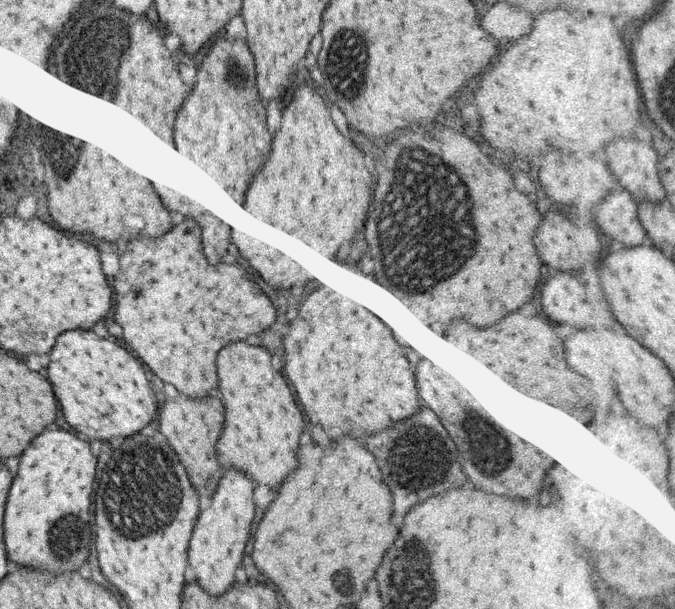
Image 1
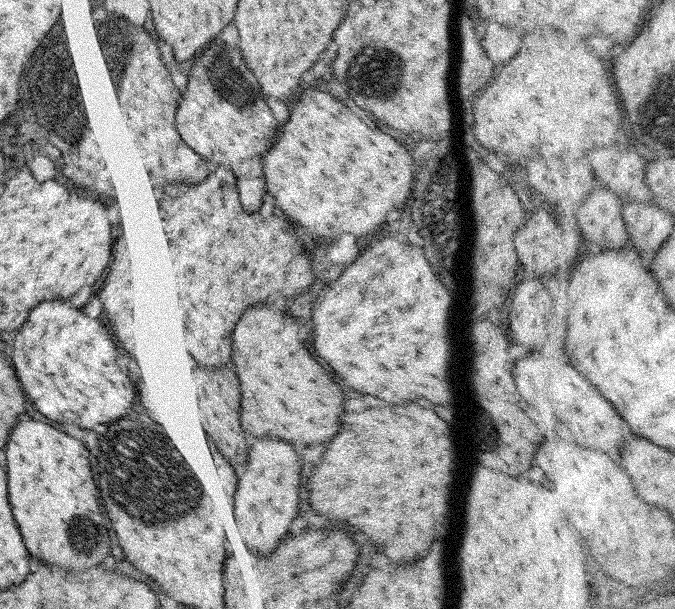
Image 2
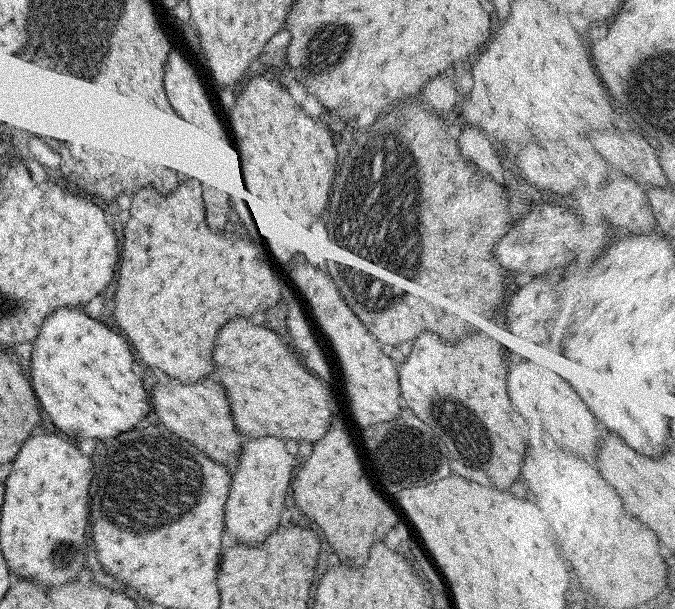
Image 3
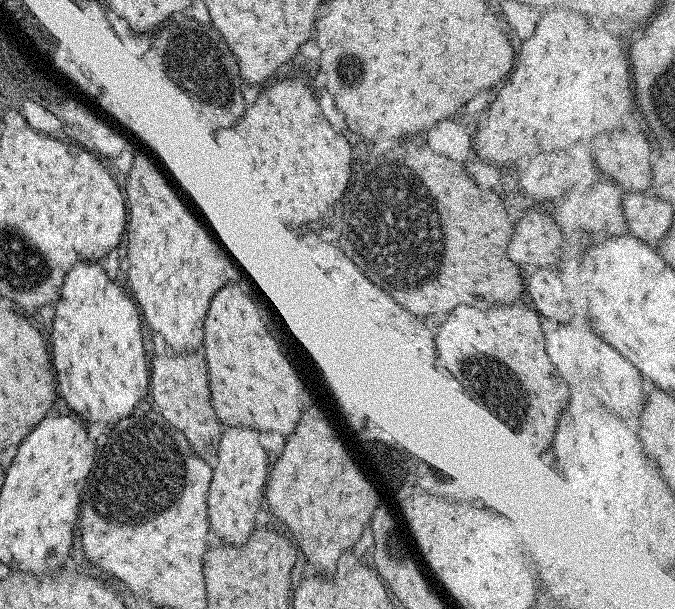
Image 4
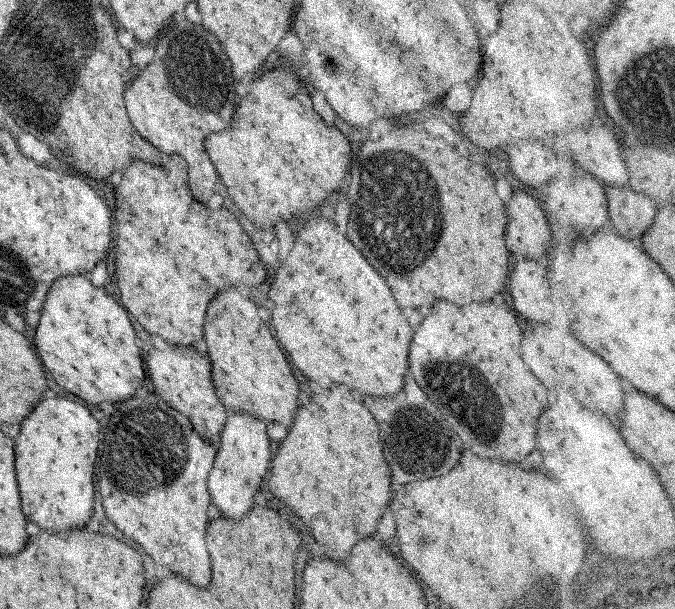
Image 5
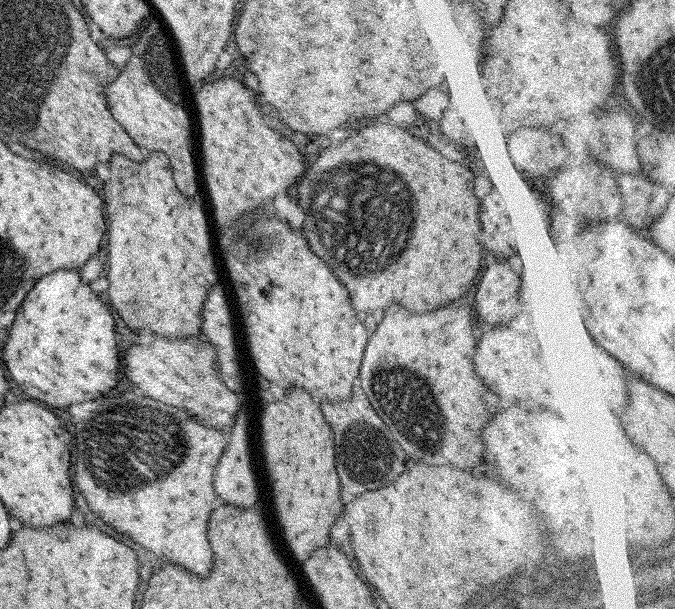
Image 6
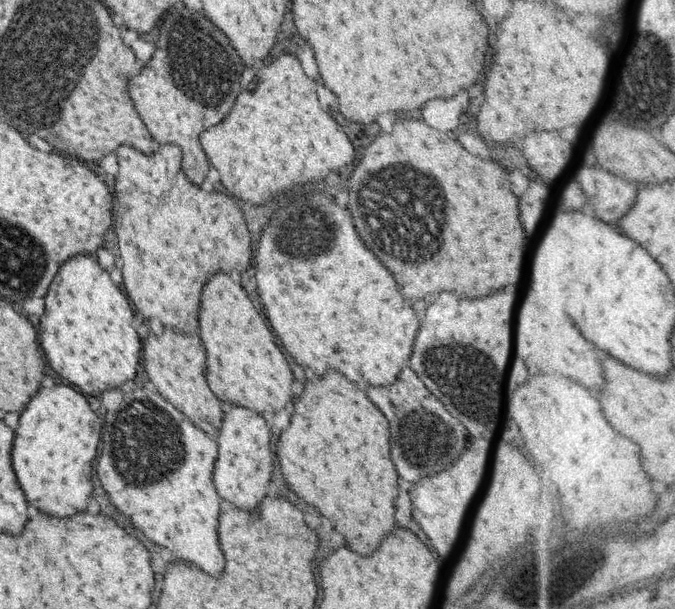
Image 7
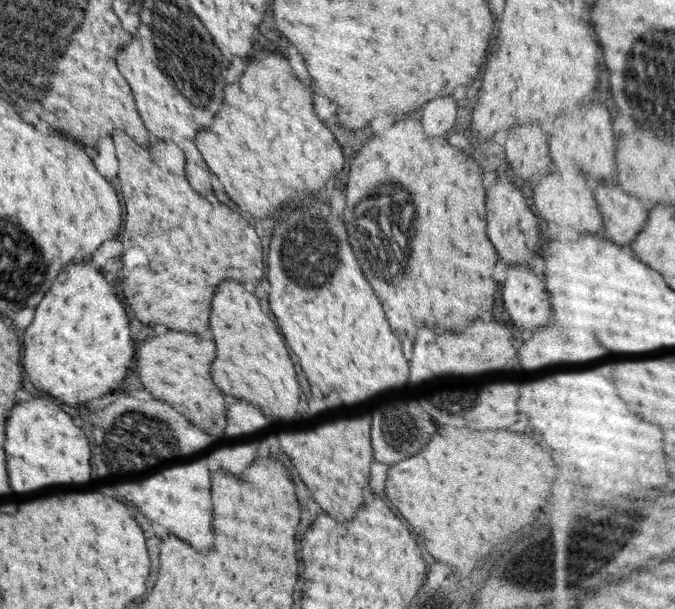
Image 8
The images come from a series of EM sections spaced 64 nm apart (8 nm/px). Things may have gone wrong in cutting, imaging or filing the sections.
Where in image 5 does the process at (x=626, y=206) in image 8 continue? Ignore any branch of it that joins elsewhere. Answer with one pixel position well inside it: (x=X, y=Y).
(x=633, y=215)

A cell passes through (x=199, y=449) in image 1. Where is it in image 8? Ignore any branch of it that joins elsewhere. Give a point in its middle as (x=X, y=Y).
(x=174, y=362)

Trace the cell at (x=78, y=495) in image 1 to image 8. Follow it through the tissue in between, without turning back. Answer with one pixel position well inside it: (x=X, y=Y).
(x=46, y=459)

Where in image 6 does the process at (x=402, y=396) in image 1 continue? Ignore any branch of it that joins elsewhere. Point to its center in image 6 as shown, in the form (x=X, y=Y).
(x=292, y=320)

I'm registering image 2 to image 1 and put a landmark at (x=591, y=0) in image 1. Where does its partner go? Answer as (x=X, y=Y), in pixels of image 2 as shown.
(x=573, y=28)

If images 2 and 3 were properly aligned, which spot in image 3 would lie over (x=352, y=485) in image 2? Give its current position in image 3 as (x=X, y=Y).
(x=327, y=491)

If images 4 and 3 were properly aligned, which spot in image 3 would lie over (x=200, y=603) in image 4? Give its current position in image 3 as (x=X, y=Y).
(x=215, y=595)

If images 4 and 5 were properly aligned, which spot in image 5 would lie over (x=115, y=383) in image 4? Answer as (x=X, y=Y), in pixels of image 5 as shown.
(x=112, y=378)

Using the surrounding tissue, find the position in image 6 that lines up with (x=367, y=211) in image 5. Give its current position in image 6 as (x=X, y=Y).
(x=328, y=223)

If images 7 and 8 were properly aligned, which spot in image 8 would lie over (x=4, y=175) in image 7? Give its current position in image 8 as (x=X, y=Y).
(x=10, y=169)

